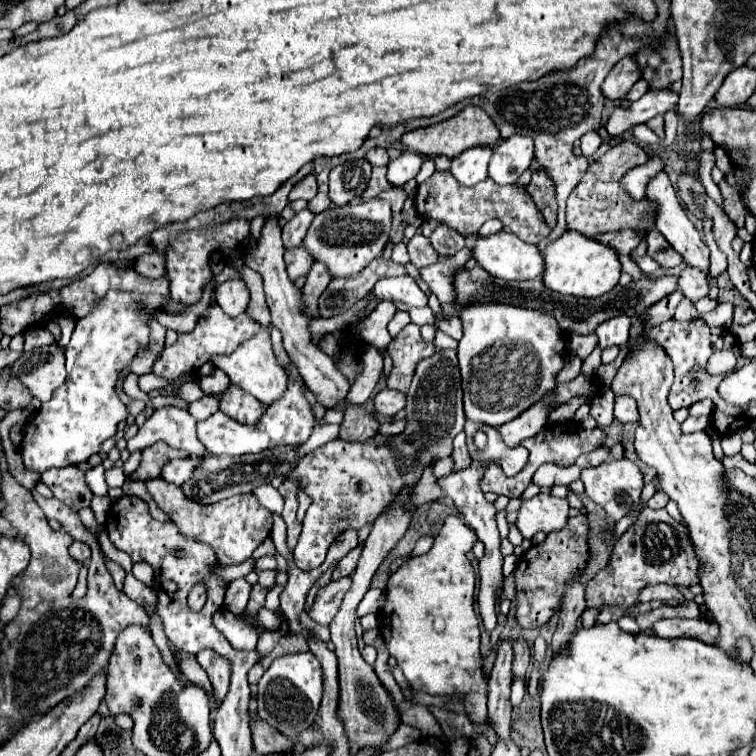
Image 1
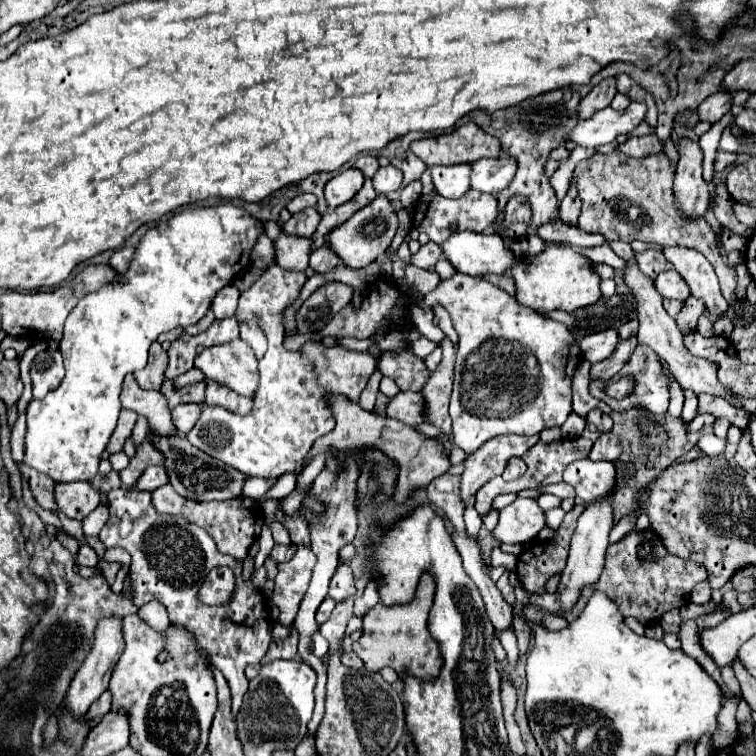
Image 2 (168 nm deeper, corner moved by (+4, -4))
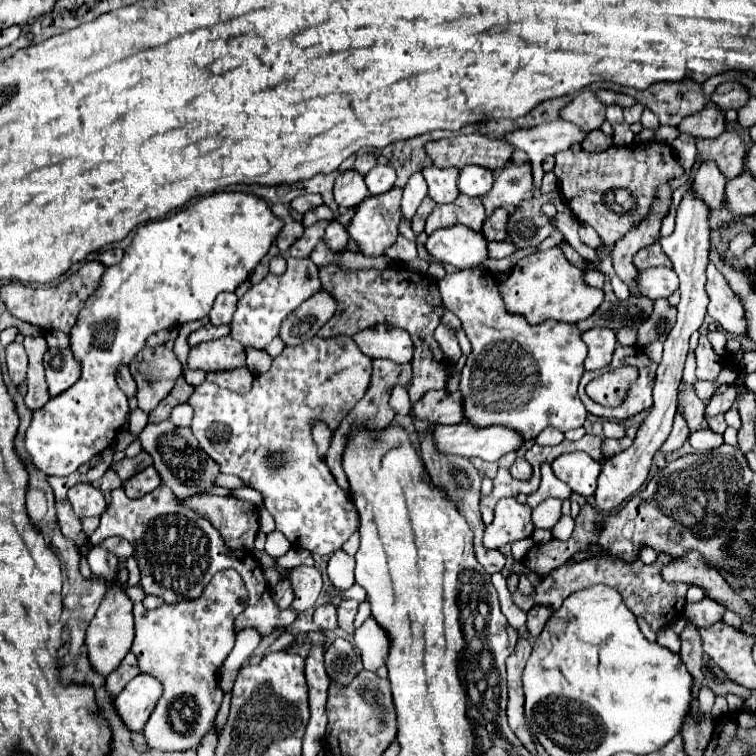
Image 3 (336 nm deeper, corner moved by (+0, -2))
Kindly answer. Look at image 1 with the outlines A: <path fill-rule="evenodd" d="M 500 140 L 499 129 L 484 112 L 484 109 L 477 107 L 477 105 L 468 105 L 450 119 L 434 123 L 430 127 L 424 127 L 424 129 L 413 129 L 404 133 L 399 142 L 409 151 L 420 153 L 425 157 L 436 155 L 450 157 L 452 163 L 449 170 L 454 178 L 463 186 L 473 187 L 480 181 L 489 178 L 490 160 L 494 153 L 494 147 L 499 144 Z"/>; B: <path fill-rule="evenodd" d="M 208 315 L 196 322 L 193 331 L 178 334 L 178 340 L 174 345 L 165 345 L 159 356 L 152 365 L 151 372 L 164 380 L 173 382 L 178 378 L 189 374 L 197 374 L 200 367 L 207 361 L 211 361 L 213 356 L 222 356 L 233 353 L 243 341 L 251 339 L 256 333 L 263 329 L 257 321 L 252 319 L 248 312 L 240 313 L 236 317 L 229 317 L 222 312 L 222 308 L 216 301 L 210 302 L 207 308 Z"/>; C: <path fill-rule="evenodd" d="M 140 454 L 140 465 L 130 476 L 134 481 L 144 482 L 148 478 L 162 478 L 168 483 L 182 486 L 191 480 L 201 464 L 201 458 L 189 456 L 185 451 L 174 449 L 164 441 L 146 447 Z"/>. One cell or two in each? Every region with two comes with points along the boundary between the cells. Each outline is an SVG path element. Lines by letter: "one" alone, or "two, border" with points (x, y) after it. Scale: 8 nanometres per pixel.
A: two, border (493, 147), (491, 145), (477, 144), (451, 158)
B: one
C: two, border (188, 456), (170, 460), (162, 468), (159, 474), (160, 477)

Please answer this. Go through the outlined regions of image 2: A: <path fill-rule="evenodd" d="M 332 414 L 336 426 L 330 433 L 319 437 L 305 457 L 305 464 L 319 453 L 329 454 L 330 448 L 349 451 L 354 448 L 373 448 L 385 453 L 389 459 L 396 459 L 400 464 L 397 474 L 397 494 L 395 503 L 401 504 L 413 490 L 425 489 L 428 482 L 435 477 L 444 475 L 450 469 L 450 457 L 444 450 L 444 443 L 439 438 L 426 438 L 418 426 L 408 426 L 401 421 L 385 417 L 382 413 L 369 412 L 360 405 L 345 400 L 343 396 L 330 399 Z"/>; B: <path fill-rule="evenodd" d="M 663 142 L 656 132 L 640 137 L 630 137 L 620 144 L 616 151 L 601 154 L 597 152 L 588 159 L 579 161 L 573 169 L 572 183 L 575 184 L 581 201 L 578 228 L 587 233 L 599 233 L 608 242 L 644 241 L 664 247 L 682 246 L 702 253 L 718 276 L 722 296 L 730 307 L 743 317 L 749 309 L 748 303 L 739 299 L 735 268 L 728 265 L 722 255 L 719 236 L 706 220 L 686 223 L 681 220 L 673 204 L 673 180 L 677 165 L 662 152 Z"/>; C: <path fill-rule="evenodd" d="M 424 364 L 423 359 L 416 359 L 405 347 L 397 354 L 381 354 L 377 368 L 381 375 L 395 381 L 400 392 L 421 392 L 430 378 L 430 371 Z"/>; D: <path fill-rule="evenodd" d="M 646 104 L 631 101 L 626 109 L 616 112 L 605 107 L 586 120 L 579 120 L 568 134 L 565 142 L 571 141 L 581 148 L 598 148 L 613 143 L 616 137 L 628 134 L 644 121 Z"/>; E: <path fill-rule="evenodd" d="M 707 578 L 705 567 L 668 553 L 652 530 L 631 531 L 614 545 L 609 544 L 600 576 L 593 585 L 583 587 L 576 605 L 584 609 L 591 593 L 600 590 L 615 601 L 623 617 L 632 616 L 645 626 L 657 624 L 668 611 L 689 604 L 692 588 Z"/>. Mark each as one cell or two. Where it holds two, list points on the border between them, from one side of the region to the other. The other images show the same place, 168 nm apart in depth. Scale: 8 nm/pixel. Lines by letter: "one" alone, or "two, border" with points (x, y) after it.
A: one
B: two, border (617, 150), (619, 149), (630, 156), (638, 158), (655, 152), (661, 152)
C: one
D: one
E: one

